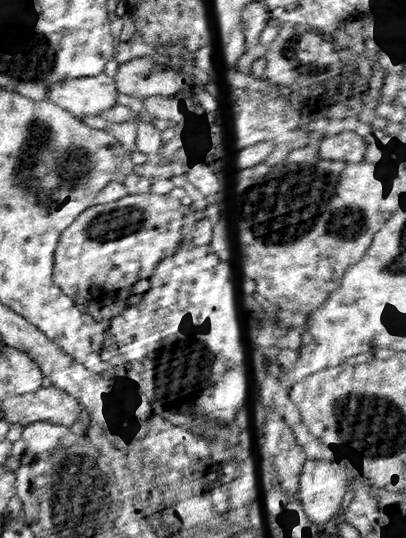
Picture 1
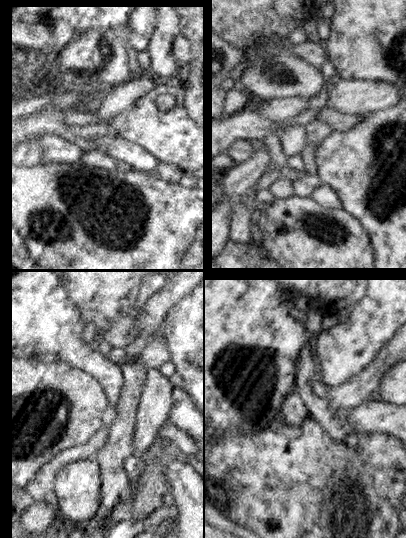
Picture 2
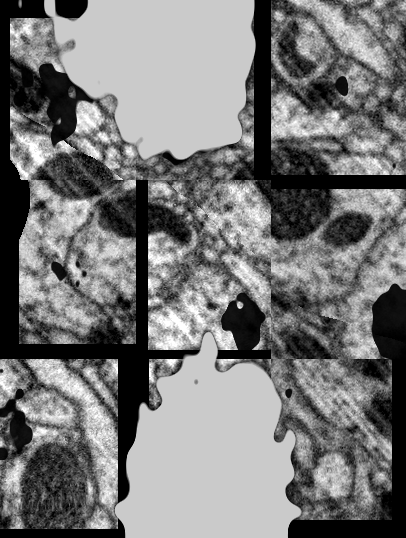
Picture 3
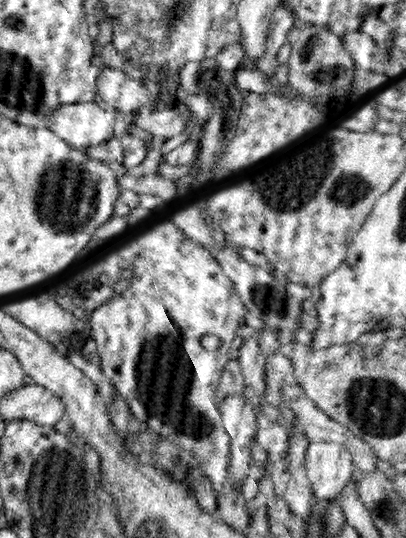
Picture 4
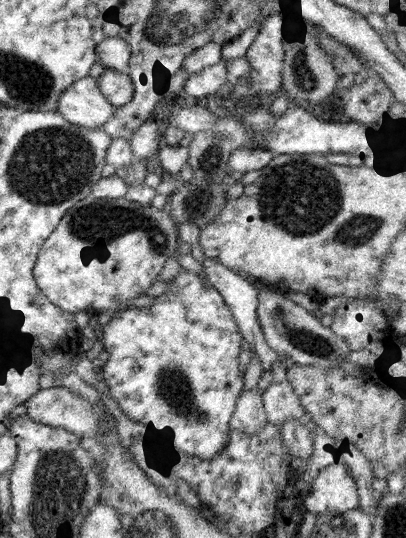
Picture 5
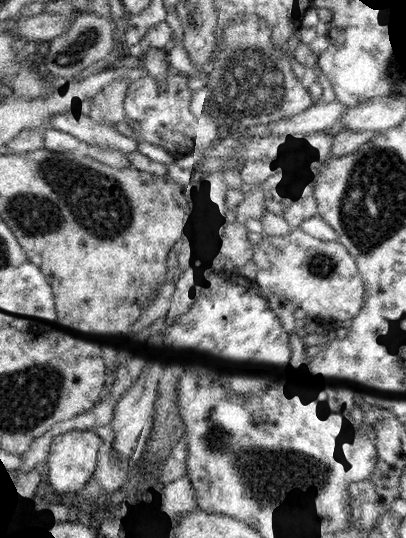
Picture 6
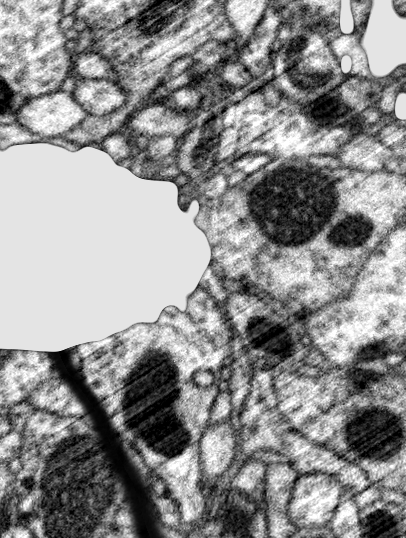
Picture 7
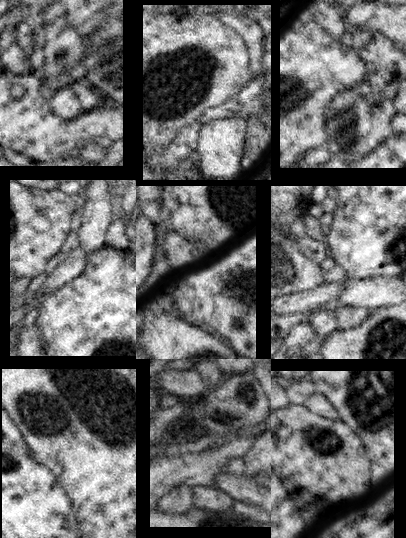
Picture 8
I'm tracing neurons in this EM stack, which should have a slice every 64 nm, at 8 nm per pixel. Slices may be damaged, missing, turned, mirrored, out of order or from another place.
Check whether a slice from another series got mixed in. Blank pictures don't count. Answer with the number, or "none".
none

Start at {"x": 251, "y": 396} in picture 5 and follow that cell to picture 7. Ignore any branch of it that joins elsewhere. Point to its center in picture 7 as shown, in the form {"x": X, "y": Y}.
{"x": 217, "y": 444}

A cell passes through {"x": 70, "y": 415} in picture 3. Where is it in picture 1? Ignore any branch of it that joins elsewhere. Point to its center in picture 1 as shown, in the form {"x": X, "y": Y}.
{"x": 51, "y": 406}

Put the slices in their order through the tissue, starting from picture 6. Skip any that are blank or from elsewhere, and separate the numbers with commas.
6, 8, 2, 1, 4, 7, 3, 5

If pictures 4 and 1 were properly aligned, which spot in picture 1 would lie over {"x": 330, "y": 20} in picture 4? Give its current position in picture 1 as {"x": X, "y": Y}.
{"x": 312, "y": 21}

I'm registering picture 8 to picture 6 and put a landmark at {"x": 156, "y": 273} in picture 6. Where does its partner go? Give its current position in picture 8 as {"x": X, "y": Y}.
{"x": 37, "y": 272}

